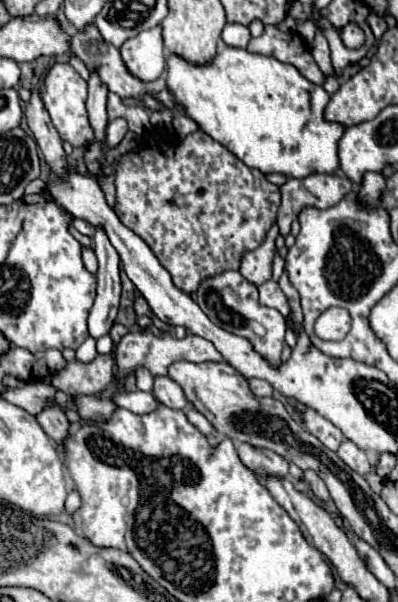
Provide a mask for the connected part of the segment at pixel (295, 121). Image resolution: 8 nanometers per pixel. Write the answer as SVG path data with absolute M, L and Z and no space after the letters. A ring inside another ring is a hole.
M226 46L224 50L220 50L212 62L208 64L192 64L192 62L186 62L182 56L178 54L168 54L168 60L166 60L166 90L172 94L174 98L174 104L184 108L184 114L194 120L198 124L198 128L202 132L206 132L208 136L212 136L216 142L220 142L226 150L230 150L238 160L242 160L248 168L256 168L260 170L262 174L284 174L284 176L292 176L292 178L306 178L310 174L334 174L338 170L338 142L344 134L344 126L340 124L334 124L334 122L326 122L324 120L324 108L330 100L328 92L318 86L318 84L312 84L308 82L292 64L282 64L280 60L276 60L274 56L262 56L262 54L252 54L248 50L242 50L242 48L232 48L232 46Z

